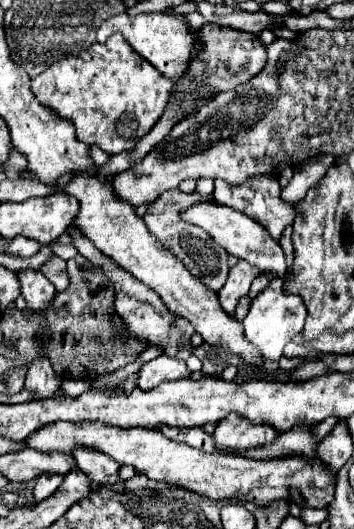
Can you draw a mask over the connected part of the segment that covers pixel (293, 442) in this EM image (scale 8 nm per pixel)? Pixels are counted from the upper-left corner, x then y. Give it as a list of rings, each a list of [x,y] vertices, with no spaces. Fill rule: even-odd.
[[[292,428],[292,432],[278,434],[276,440],[264,448],[252,448],[252,452],[244,452],[248,458],[266,460],[276,456],[292,456],[292,452],[302,456],[314,456],[316,442],[310,436],[310,428]]]

